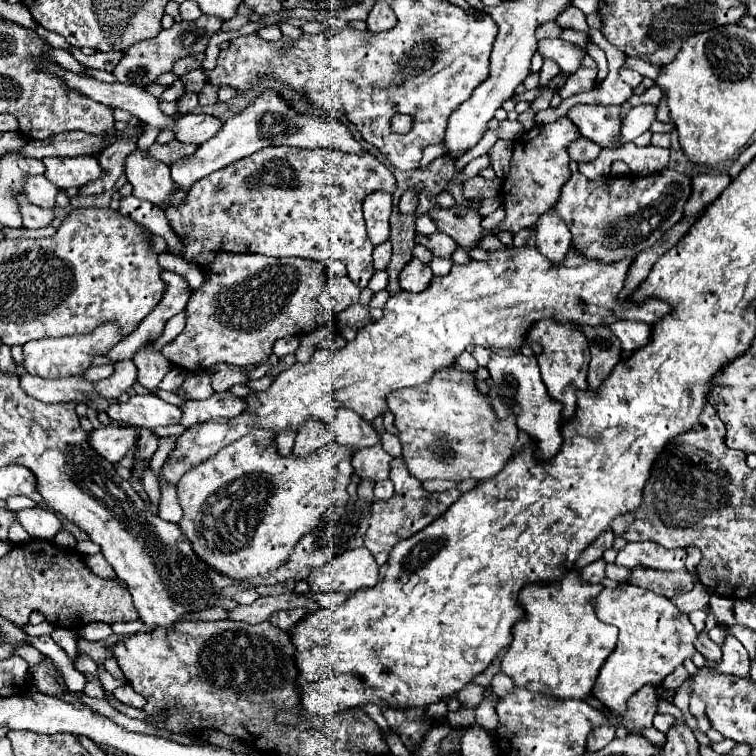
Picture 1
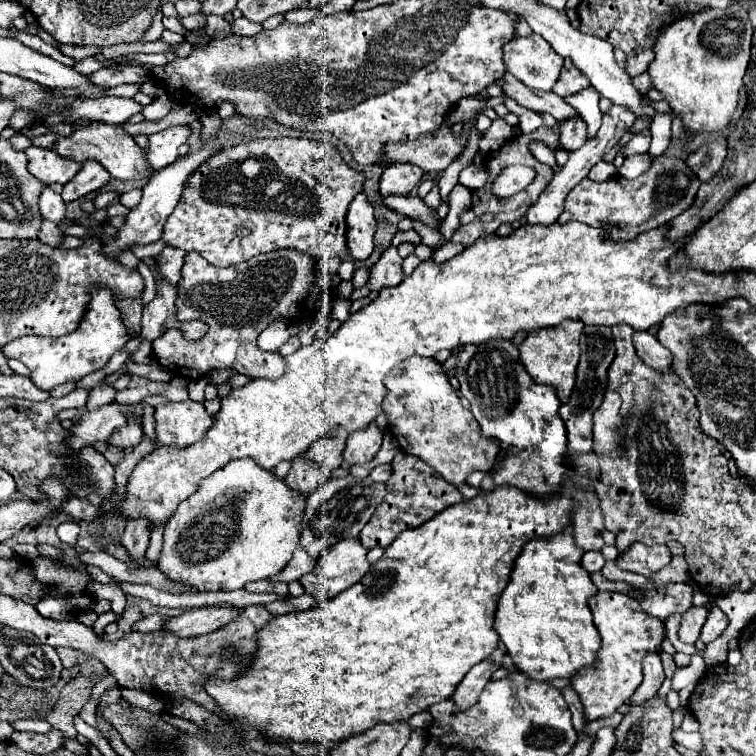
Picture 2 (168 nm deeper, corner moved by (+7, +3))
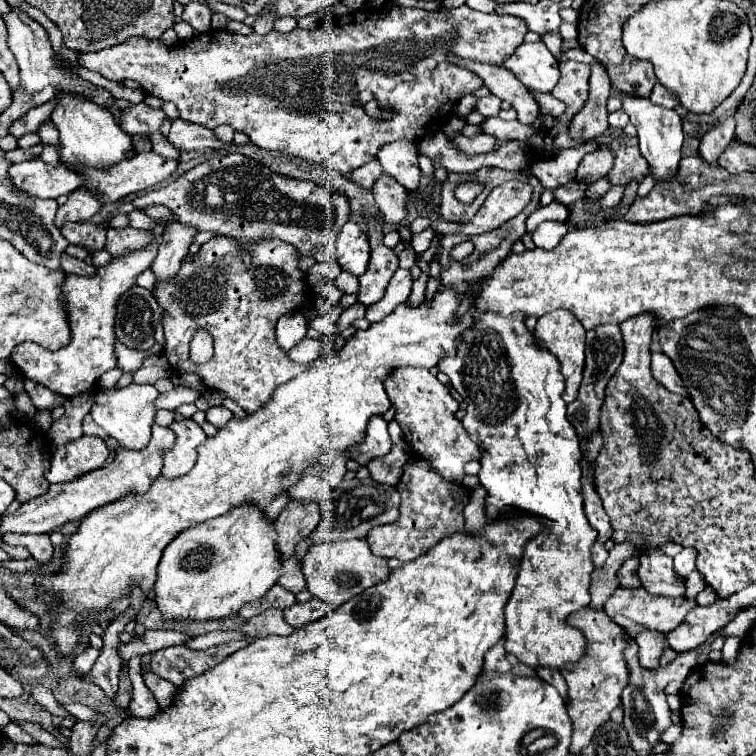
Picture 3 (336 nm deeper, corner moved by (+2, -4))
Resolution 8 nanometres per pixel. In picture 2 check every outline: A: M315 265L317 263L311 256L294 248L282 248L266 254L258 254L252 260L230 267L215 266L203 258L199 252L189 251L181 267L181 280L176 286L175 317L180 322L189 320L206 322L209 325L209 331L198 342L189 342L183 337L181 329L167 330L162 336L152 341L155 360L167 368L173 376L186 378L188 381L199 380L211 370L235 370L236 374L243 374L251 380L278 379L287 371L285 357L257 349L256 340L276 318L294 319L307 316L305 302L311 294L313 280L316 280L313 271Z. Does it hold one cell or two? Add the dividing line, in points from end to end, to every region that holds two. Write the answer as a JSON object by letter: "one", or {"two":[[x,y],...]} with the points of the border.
{"A":"one"}

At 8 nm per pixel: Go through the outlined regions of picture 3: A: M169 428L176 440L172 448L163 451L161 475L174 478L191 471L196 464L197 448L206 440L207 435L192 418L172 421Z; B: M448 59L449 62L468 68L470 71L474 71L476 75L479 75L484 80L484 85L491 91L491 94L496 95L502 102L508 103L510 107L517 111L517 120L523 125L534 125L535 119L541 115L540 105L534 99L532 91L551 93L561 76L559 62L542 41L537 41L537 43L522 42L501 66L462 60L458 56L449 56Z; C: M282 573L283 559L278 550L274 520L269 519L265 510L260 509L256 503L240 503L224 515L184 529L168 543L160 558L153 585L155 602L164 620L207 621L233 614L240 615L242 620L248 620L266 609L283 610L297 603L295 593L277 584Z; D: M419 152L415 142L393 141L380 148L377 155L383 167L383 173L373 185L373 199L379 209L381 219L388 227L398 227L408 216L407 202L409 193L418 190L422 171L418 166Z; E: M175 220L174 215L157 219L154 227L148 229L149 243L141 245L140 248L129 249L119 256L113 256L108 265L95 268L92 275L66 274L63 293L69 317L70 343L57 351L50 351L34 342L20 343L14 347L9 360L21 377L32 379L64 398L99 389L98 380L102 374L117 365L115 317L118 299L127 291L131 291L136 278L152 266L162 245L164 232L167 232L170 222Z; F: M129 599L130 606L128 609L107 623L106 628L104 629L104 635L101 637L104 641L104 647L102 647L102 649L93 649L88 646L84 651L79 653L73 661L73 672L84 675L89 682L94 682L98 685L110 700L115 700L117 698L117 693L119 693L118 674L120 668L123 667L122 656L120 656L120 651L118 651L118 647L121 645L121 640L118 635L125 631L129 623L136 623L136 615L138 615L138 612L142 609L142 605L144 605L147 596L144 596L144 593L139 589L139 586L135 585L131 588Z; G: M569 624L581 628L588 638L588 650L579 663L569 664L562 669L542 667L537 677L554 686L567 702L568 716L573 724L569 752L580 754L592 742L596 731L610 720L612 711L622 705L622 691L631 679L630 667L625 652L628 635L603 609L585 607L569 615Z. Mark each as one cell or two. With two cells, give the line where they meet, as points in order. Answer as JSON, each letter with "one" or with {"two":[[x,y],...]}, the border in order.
{"A":"one","B":{"two":[[502,65],[517,78],[531,92]]},"C":{"two":[[276,584],[262,596],[246,602],[237,611],[238,613]]},"D":{"two":[[383,172],[394,178],[409,192]]},"E":"one","F":{"two":[[101,649],[94,662],[85,675]]},"G":{"two":[[558,670],[561,672],[568,688],[568,702]]}}

